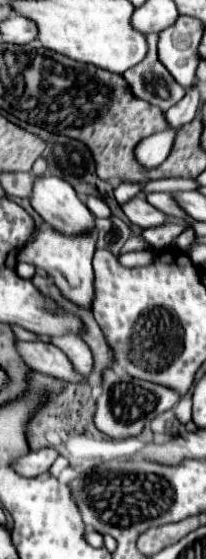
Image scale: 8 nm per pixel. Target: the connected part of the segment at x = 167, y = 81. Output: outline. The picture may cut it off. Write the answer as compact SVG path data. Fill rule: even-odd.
M147 34L147 38L149 38L149 52L145 56L145 62L133 66L129 72L123 74L123 78L129 82L137 98L147 100L149 104L167 112L169 106L175 106L185 96L185 90L175 82L175 78L167 72L167 68L161 62L157 62L159 34Z

